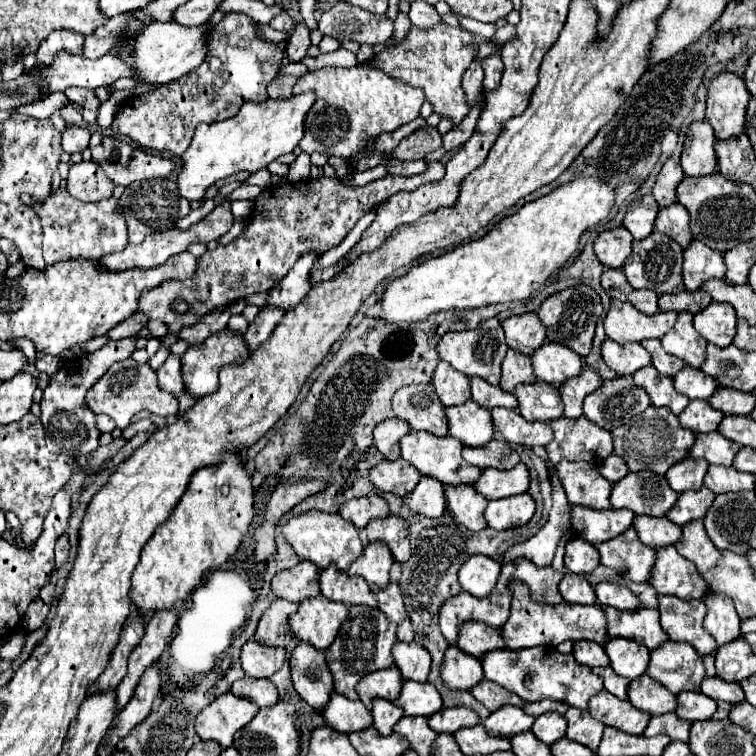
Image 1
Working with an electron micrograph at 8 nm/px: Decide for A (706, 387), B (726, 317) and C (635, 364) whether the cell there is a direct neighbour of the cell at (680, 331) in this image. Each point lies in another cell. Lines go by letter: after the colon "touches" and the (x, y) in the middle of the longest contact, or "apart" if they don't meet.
A: touches (692, 366)
B: touches (697, 331)
C: apart

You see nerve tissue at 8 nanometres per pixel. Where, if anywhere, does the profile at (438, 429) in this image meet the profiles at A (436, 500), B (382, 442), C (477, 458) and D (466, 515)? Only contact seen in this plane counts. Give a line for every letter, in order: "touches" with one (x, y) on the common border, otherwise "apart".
A: apart
B: touches (404, 422)
C: apart
D: apart

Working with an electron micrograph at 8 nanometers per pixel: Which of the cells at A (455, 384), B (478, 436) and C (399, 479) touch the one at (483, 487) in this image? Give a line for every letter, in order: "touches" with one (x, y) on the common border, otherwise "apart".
A: apart
B: apart
C: apart

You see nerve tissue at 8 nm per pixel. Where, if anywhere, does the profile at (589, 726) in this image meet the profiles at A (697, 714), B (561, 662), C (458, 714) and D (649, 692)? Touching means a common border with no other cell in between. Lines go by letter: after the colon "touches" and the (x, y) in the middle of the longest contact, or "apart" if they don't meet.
A: apart
B: touches (578, 708)
C: apart
D: apart

